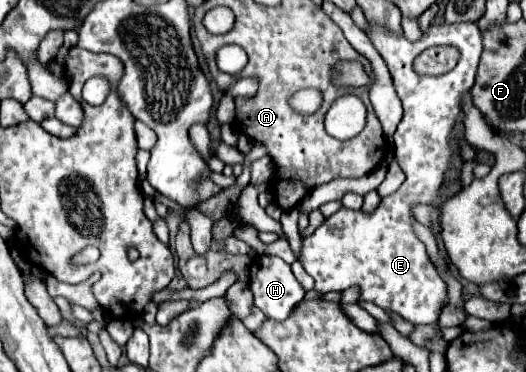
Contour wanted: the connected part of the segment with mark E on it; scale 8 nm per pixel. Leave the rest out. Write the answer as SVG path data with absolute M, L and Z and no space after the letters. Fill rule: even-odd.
M370 24L370 40L374 42L376 50L380 52L380 56L384 58L396 92L402 100L404 106L404 118L398 124L398 130L394 134L394 154L396 160L400 160L400 168L406 174L404 184L398 188L398 192L386 196L380 200L380 206L372 212L372 214L364 214L364 212L354 212L348 208L340 208L336 214L332 214L330 218L326 218L318 230L306 238L302 238L302 248L300 248L300 262L304 266L304 270L316 280L316 290L326 294L332 290L346 290L350 286L360 286L360 300L368 300L378 304L380 308L388 308L396 314L400 314L402 318L406 318L412 324L434 324L446 304L446 284L444 280L438 276L434 264L430 262L428 254L426 254L426 246L416 238L414 230L412 230L412 204L430 204L432 198L436 196L440 184L444 182L444 174L448 170L450 164L450 144L448 140L452 138L454 126L460 118L462 112L462 92L470 90L474 84L474 76L476 76L476 68L478 68L478 58L482 54L482 34L478 30L476 24L442 24L442 26L430 26L430 30L426 34L422 34L422 38L418 42L408 42L404 36L396 36L386 32L384 28ZM438 44L452 44L458 48L460 58L458 64L446 72L444 76L422 76L416 74L412 68L414 58L424 52L430 46L438 46Z

